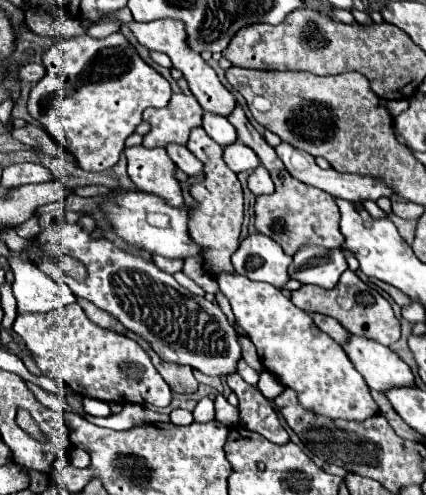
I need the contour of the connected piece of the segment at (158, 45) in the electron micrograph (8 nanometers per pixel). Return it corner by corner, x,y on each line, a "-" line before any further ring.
162,18
162,20
152,20
152,22
146,22
146,24
130,22
130,24
124,24
124,26
128,26
134,32
134,36
138,38
138,42
144,44
148,50
164,52
166,56
170,56
174,68
182,70
182,74
184,74
184,78
188,82
190,92
196,96
196,100
202,104
204,110
220,114
220,116
228,116
234,110
234,104
236,104
234,94
222,86
222,82
218,80
216,72
202,60
202,56
194,54
194,50
190,50
186,46
184,22
176,22
174,18

